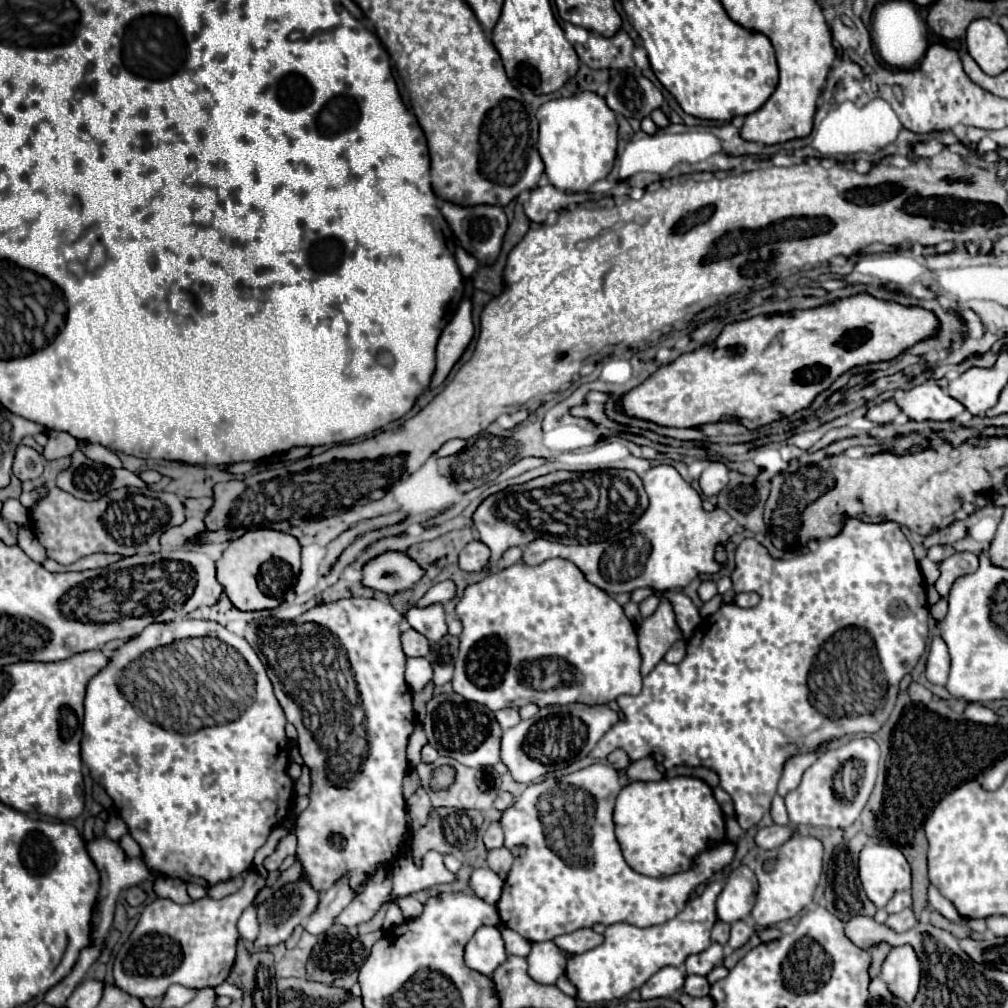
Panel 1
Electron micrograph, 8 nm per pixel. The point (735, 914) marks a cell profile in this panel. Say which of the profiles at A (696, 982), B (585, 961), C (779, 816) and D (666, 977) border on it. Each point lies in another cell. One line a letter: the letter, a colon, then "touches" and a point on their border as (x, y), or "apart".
A: apart
B: touches (717, 897)
C: apart
D: apart

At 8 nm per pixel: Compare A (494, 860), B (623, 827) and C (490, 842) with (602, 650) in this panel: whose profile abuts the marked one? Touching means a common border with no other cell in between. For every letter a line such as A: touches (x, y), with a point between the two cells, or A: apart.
A: apart
B: apart
C: apart

